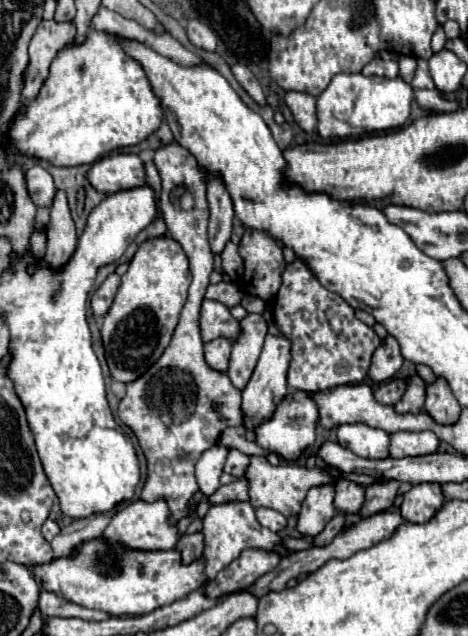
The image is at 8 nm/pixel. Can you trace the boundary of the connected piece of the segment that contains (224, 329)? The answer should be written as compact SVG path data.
M204 300L200 308L200 330L204 342L210 342L218 336L236 340L240 334L240 324L232 318L228 306L216 300Z

